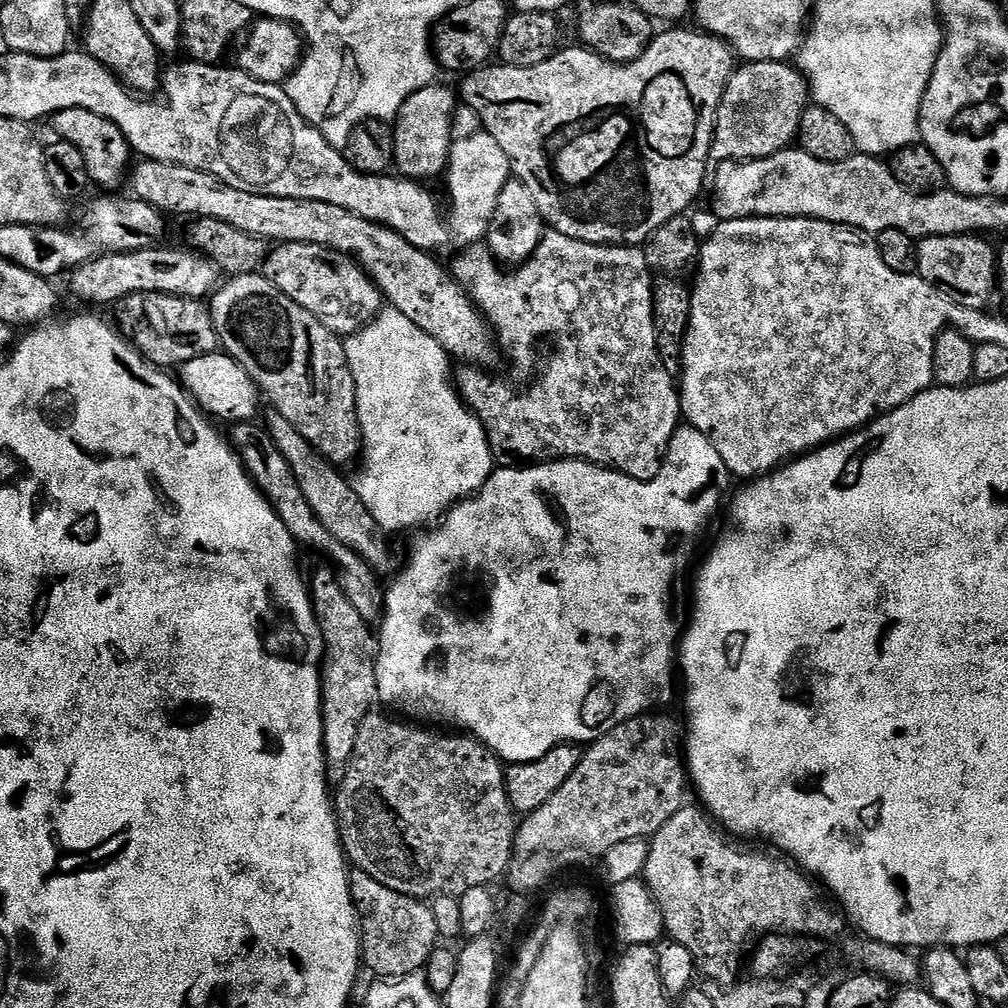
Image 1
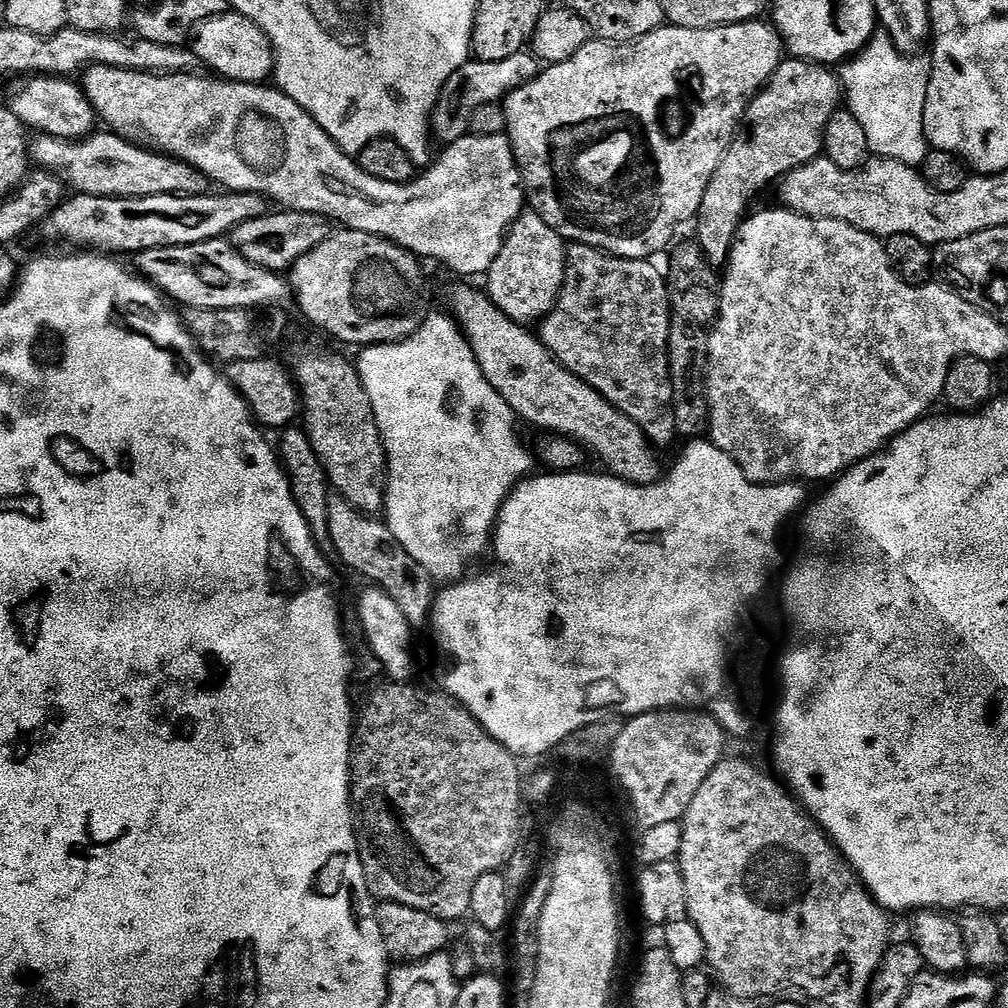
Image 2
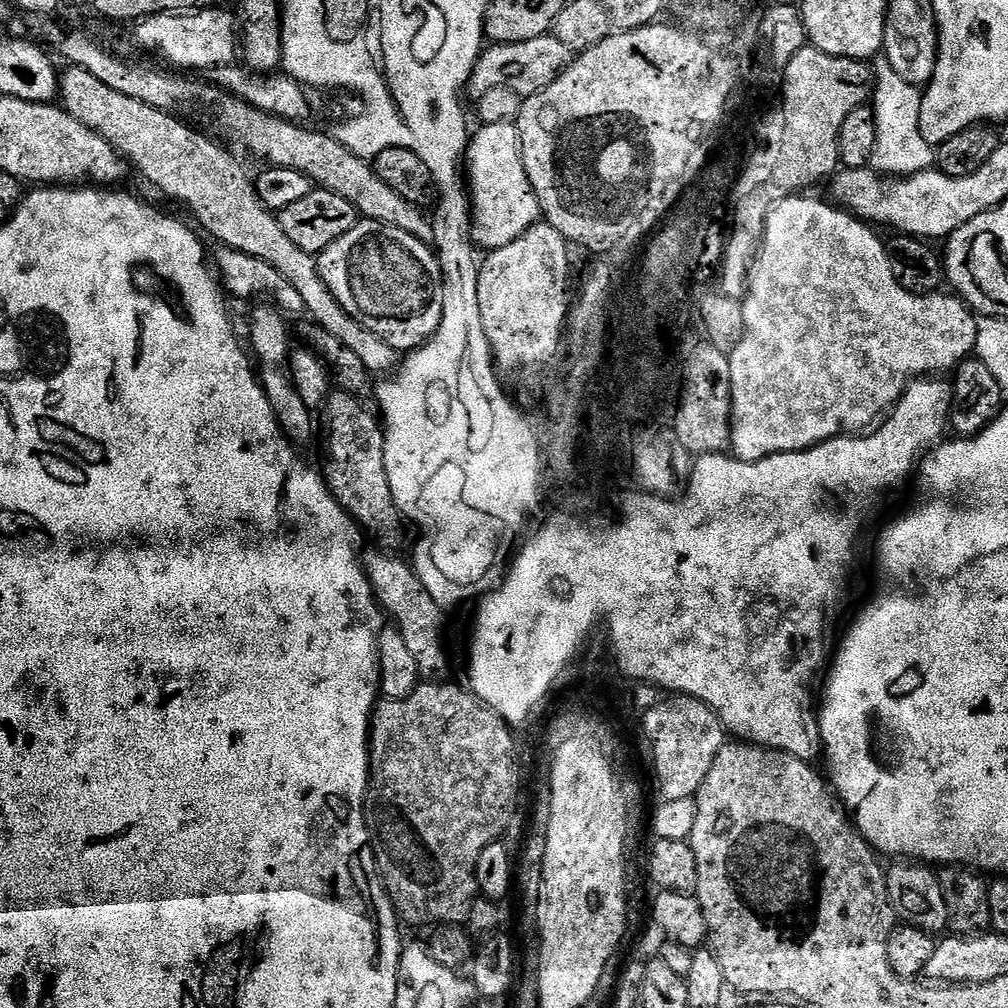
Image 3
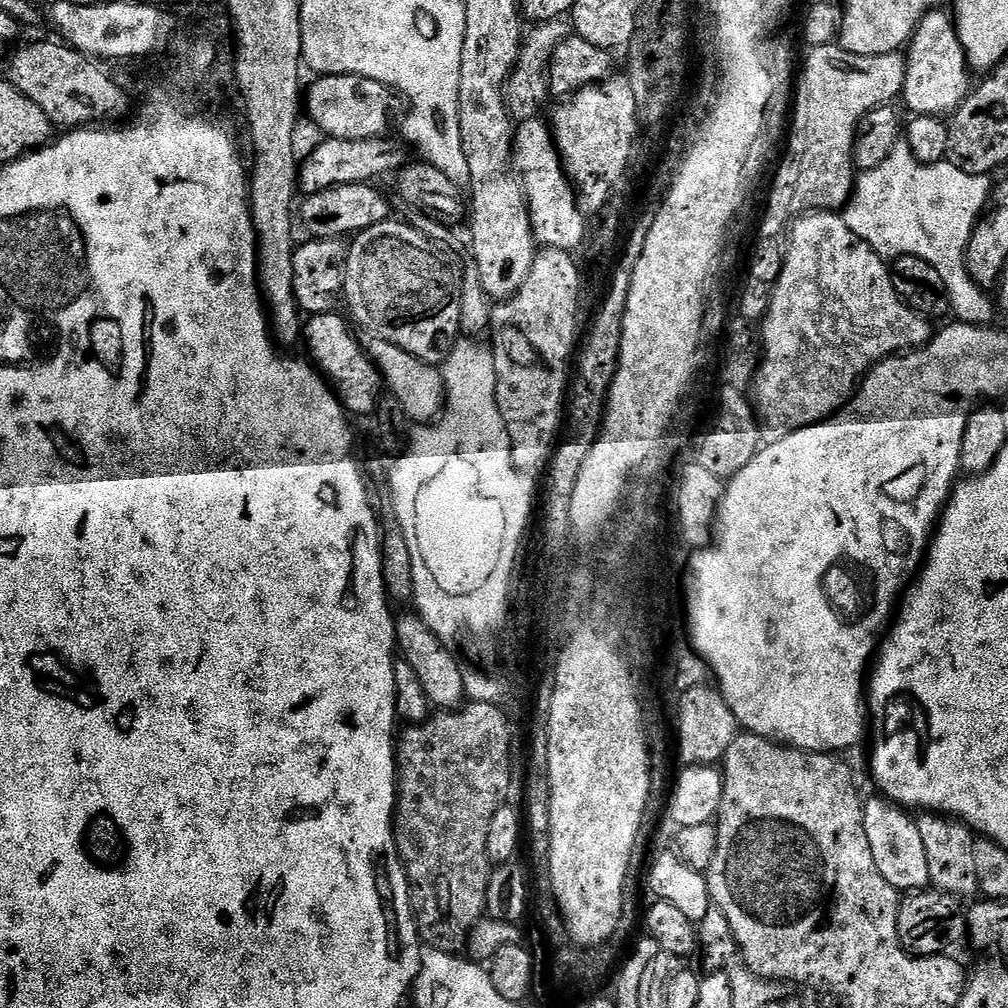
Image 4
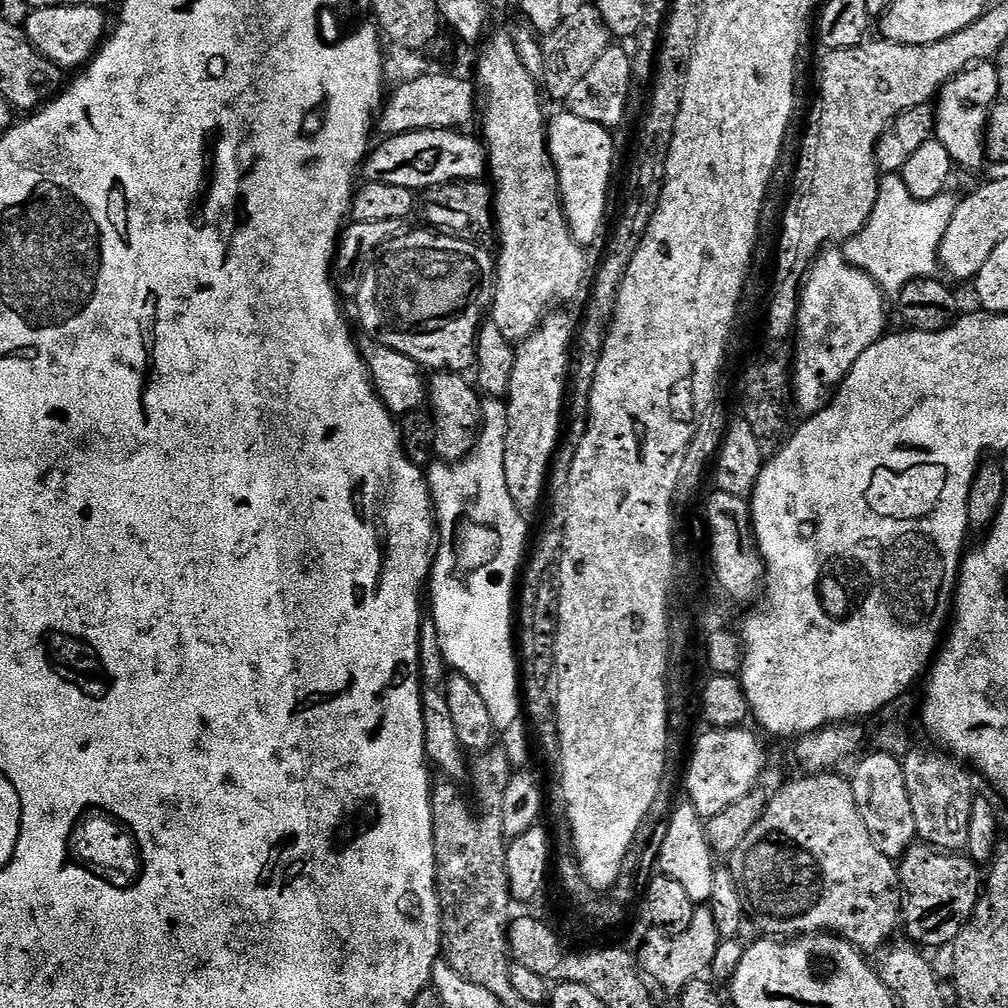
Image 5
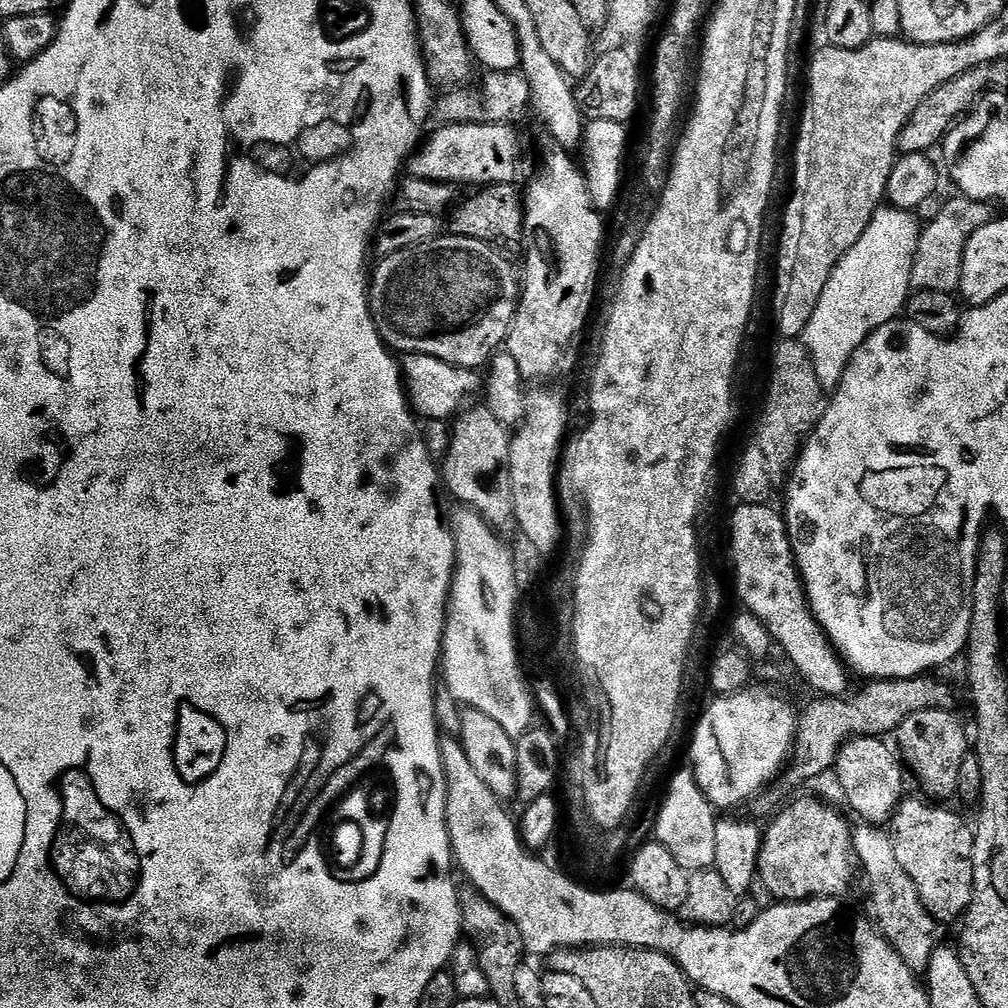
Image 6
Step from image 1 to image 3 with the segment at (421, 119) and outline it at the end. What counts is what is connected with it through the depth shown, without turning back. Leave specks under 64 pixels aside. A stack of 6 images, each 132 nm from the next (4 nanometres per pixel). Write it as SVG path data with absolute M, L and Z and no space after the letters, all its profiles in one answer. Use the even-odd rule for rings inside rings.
M555 34L530 38L530 42L517 44L492 44L485 47L476 59L472 68L472 76L466 85L467 95L472 95L473 101L480 100L482 94L495 88L510 86L521 98L527 98L546 90L566 71L574 59L574 54L566 42L562 42Z

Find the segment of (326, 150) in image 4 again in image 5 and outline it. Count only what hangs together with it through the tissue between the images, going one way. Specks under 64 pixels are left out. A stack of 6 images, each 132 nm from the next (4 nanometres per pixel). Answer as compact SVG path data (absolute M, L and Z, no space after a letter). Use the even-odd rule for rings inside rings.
M431 128L384 136L381 144L369 151L362 165L363 175L365 172L368 180L413 190L427 190L438 184L479 181L479 176L483 177L488 167L488 153L477 137L475 140L466 133L451 128Z

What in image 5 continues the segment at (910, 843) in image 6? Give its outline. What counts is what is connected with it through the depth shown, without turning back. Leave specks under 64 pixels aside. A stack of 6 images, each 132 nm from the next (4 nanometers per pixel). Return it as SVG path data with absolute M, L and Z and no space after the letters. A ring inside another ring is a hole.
M917 842L904 853L898 871L902 928L908 931L907 939L925 949L951 945L976 909L982 891L981 869L966 854Z

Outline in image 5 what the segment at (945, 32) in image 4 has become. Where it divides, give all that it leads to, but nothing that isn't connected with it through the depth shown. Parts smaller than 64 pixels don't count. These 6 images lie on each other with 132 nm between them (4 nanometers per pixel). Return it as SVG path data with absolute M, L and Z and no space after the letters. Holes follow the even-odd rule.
M977 60L956 73L939 89L934 100L934 136L946 146L949 161L964 168L980 168L986 161L986 129L992 105L1000 93L997 67L992 60Z

